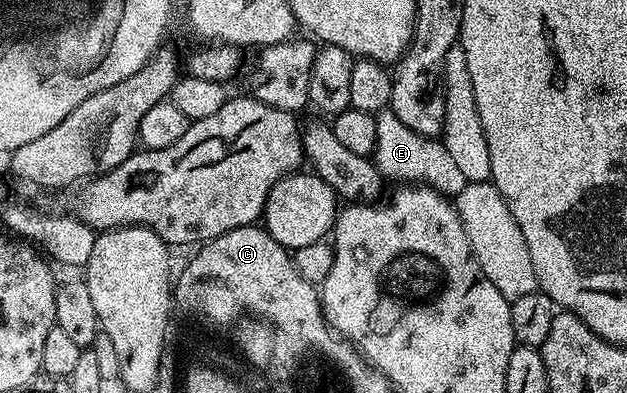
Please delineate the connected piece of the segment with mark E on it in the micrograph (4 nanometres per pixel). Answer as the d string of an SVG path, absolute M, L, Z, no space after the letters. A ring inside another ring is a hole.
M391 109L376 114L376 147L371 157L384 178L399 179L403 183L424 184L448 197L455 197L466 185L466 180L455 159L437 139L419 135L400 123Z

